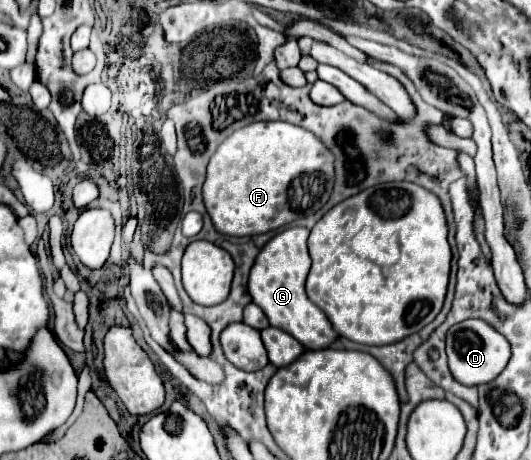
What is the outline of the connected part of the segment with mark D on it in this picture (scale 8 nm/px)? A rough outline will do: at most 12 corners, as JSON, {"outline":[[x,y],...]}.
{"outline":[[484,320],[446,334],[452,376],[464,386],[492,382],[512,356]]}

